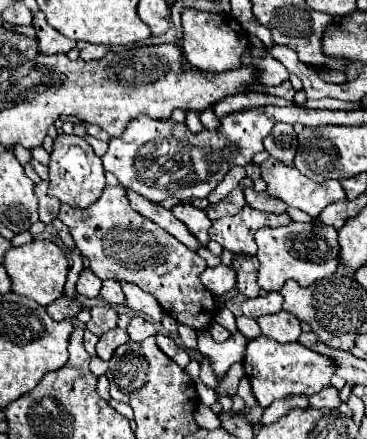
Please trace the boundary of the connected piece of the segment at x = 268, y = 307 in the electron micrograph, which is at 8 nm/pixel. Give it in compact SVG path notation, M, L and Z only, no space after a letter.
M268 292L266 296L258 296L254 300L246 300L242 304L242 310L244 310L244 316L248 318L260 318L264 314L276 314L282 310L282 294L280 292Z

